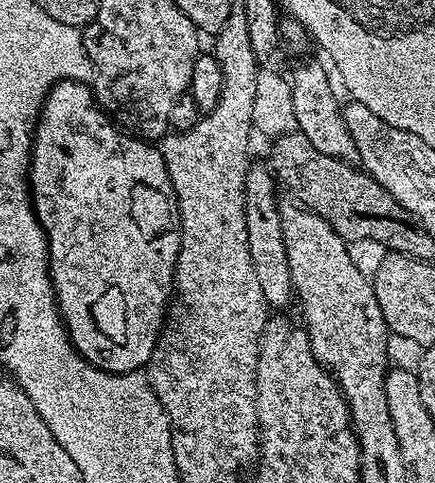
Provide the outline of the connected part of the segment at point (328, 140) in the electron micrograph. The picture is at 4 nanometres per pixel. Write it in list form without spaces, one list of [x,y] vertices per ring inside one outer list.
[[[301,63],[293,71],[289,87],[299,134],[307,137],[307,141],[311,141],[319,153],[327,153],[327,157],[341,159],[344,163],[356,164],[355,141],[341,116],[342,104],[337,103],[337,95],[329,84],[328,73],[317,63]]]

